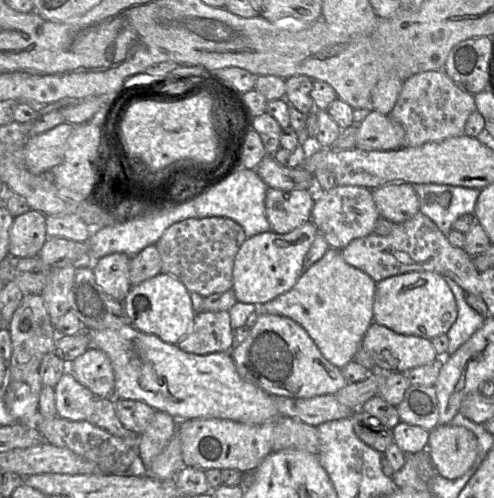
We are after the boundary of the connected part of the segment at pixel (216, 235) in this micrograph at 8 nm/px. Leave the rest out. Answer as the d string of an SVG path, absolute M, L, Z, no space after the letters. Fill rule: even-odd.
M188 218L171 225L155 245L162 260L162 272L177 278L189 292L207 297L233 288L234 260L246 239L242 226L232 219Z

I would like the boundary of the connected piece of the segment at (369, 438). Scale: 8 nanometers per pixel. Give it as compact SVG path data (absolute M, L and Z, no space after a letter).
M356 410L350 419L357 437L381 454L384 454L388 447L394 443L393 430L369 414Z

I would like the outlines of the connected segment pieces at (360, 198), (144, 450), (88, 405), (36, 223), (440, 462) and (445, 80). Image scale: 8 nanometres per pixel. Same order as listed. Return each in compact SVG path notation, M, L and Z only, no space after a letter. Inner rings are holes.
M336 185L326 192L317 192L311 211L311 221L318 232L322 233L330 248L338 250L342 250L357 238L373 233L379 217L372 190L353 185Z
M156 411L146 430L140 435L139 457L143 461L148 475L148 469L153 460L164 450L177 432L177 420L166 412Z
M66 371L54 387L57 415L72 421L89 420L97 398L87 387Z
M36 210L29 211L14 217L9 230L9 255L19 258L38 256L45 241L46 216Z
M438 425L430 431L427 451L438 473L454 480L474 464L478 441L475 434L463 426Z
M442 69L418 73L405 80L389 116L405 130L404 147L416 147L463 135L465 123L474 111L474 95L461 89Z

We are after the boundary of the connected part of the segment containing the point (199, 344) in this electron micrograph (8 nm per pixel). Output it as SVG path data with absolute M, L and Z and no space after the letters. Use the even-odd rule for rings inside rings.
M229 311L196 313L191 329L177 345L198 355L231 352L235 340Z

